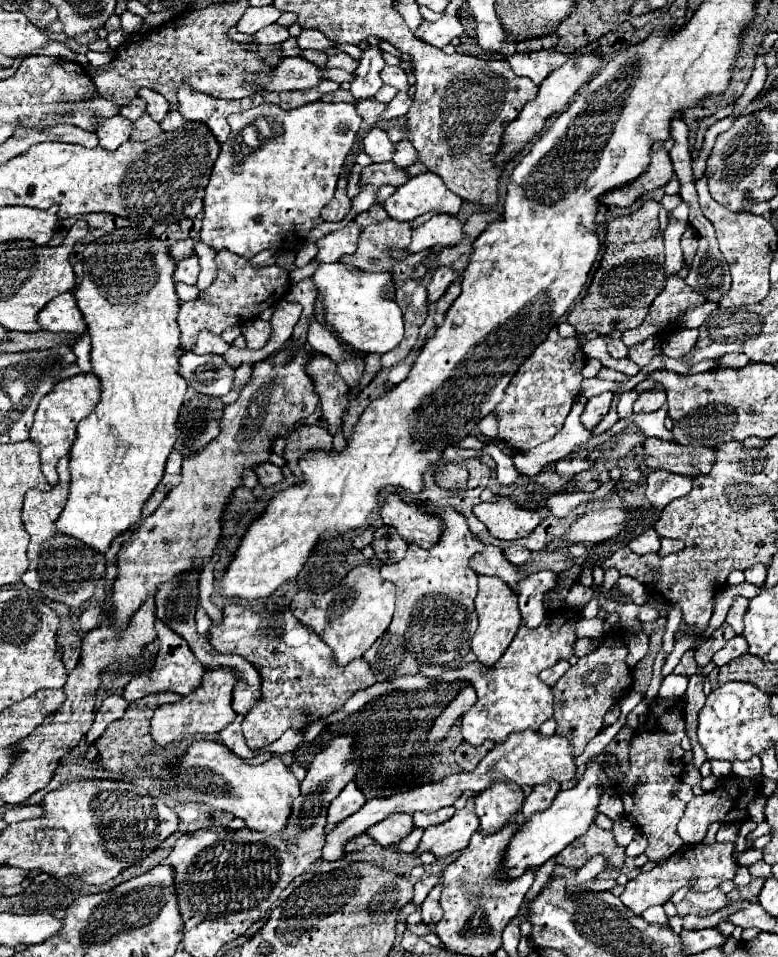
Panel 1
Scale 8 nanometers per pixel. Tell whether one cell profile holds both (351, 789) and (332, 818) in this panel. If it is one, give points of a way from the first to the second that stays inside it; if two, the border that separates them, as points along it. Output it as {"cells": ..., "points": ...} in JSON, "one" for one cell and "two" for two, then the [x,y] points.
{"cells":"one","points":[[336,814]]}

